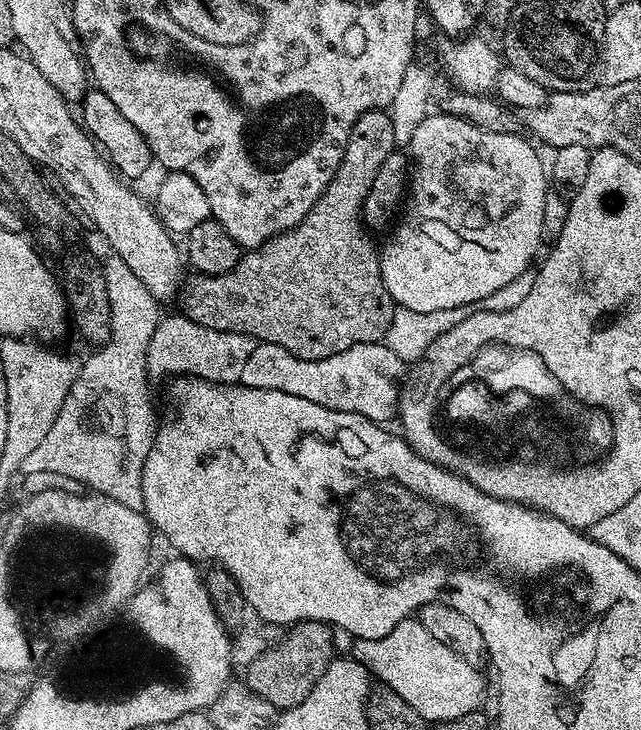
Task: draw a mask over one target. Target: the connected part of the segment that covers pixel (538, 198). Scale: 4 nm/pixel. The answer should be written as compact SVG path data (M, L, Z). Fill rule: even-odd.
M429 114L414 130L410 143L410 199L407 201L408 213L399 217L398 223L391 229L392 237L388 245L383 245L380 252L382 266L382 282L392 296L393 304L401 308L409 308L415 312L433 312L434 310L467 309L476 303L477 294L492 292L493 286L505 283L533 267L532 259L537 259L542 243L542 214L546 196L550 193L550 180L546 175L546 164L540 161L540 156L523 140L523 135L490 134L490 130L478 130L470 122L462 122L462 118L454 118L443 114Z

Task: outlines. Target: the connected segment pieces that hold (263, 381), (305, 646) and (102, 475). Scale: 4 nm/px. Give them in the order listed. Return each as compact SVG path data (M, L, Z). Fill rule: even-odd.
M257 343L254 354L246 361L239 383L258 390L282 390L286 394L298 394L306 402L318 402L330 410L342 410L362 414L375 424L384 426L397 415L400 406L400 390L406 379L406 365L390 350L387 343L359 344L321 360L303 360L282 346Z
M302 620L299 624L291 625L280 643L254 658L247 667L248 689L273 704L277 710L298 706L308 697L310 690L318 686L318 678L322 678L322 674L326 674L326 670L332 665L332 635L333 629L321 620Z
M109 255L108 260L104 260L101 268L103 270L103 278L106 282L107 297L110 301L110 316L111 316L111 337L104 345L101 345L86 362L81 363L78 369L78 374L74 384L70 386L70 390L66 395L64 404L49 429L47 435L45 435L43 441L37 445L37 449L31 451L25 461L22 462L20 472L25 475L34 476L36 474L52 474L54 476L60 476L62 478L68 478L82 484L87 484L87 489L90 489L97 495L114 498L116 502L122 502L122 506L127 506L135 512L143 511L144 499L142 498L142 467L145 465L146 457L150 452L150 448L153 446L153 442L156 440L156 429L158 427L158 419L156 420L156 414L152 406L152 400L150 398L150 390L148 388L149 374L148 374L148 352L151 338L154 336L154 330L157 329L157 323L162 319L162 312L159 312L159 301L153 298L146 286L143 285L142 280L134 273L134 270L130 269L130 266L123 262L122 258L118 255Z

